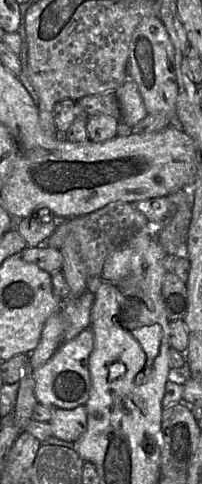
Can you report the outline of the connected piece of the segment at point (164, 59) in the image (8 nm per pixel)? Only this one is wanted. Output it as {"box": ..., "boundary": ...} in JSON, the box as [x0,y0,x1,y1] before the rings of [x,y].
{"box":[129,16,181,128],"boundary":[[[159,16],[141,20],[130,41],[129,78],[138,86],[147,113],[163,113],[169,117],[169,126],[181,128],[176,115],[178,84],[175,74],[175,51]]]}

